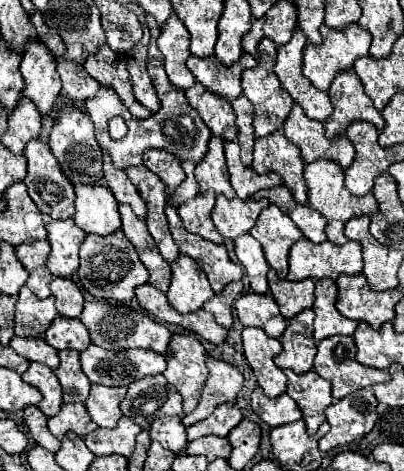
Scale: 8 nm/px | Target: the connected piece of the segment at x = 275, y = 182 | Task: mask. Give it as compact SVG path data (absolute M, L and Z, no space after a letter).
M225 142L225 158L227 158L227 168L231 174L231 186L235 188L237 196L241 200L251 198L257 190L263 188L273 188L281 184L281 178L273 172L273 174L255 174L251 168L241 164L239 158L239 144L237 142Z

